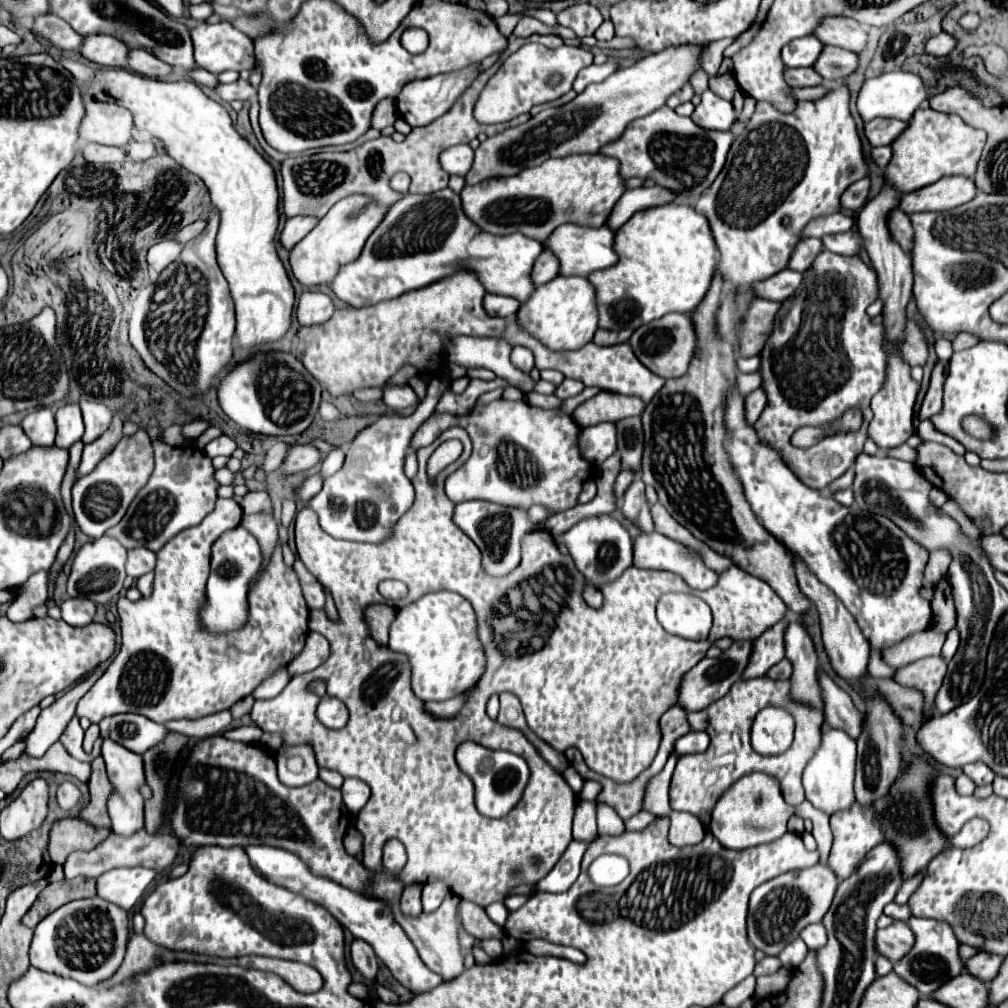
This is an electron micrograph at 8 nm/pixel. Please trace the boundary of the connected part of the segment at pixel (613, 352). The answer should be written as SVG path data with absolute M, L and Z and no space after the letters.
M510 318L504 332L502 332L504 340L514 340L512 344L522 344L526 348L530 348L534 352L536 358L536 368L544 370L544 368L554 368L558 372L562 372L566 378L574 378L580 380L584 386L598 386L600 390L608 390L608 392L618 392L618 394L626 394L626 396L640 396L644 402L652 400L652 396L664 386L664 378L652 374L632 352L632 348L628 344L614 344L614 346L596 346L594 342L586 344L580 350L570 350L570 352L556 352L546 348L540 340L536 340L532 334L528 334L518 318Z

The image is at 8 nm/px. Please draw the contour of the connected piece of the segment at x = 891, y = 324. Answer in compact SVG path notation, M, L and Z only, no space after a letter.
M886 184L878 196L874 196L858 214L858 232L864 240L864 248L872 260L872 266L878 274L878 282L880 282L880 300L884 302L884 326L888 328L888 336L896 342L902 336L904 330L904 318L906 318L906 304L912 296L912 282L914 282L914 272L912 272L912 260L910 254L906 254L896 240L892 238L890 230L888 230L888 216L892 210L896 210L900 206L904 192L896 190L894 186Z

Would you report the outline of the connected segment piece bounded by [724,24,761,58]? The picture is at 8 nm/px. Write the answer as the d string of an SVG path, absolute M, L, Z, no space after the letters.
M754 24L746 32L738 36L734 41L734 44L732 44L732 46L728 46L728 48L724 50L724 58L728 58L728 56L736 54L738 50L742 49L744 46L747 46L750 42L752 42L754 36L756 36L760 28L761 24Z

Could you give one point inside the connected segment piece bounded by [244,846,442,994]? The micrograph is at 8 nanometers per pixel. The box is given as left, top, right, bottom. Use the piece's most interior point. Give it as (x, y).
(370, 920)

